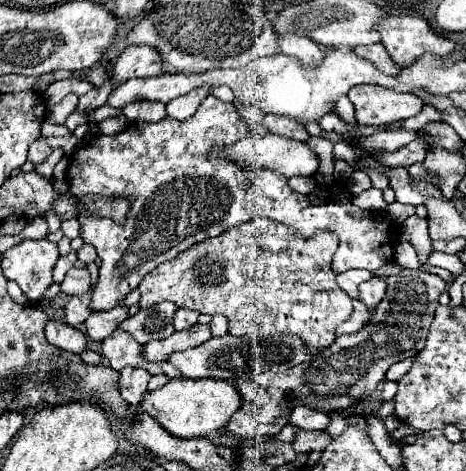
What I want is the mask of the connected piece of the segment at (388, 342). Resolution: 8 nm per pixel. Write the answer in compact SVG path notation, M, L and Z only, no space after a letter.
M403 269L399 275L389 277L387 279L387 293L385 293L383 301L379 303L379 307L373 309L371 319L367 321L367 325L361 331L337 337L331 347L317 353L311 361L295 365L293 369L281 371L281 373L261 373L251 381L235 381L241 397L243 397L243 407L231 417L231 421L225 427L225 433L237 435L237 437L277 435L287 425L289 411L295 405L309 405L313 409L321 409L325 413L331 413L331 411L347 411L347 407L357 407L359 403L363 403L367 397L371 397L371 393L381 383L385 371L393 363L415 357L425 347L429 325L433 321L435 307L439 305L437 299L445 291L445 285L447 283L439 275L425 273L421 269L417 269L417 271L415 269Z

